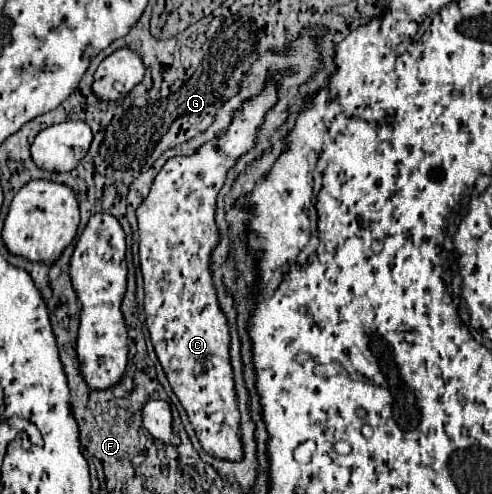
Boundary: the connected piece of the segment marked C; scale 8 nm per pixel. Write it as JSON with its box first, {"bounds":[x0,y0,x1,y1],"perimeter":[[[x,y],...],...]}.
{"bounds":[136,82,276,460],"perimeter":[[[268,82],[264,92],[258,98],[244,102],[242,110],[236,114],[236,118],[228,128],[228,134],[222,140],[202,146],[196,154],[169,159],[160,170],[160,174],[156,176],[148,198],[136,210],[138,228],[140,228],[138,230],[140,232],[138,234],[140,268],[144,274],[144,312],[146,312],[146,324],[150,330],[156,356],[166,372],[172,392],[178,396],[182,408],[186,410],[202,448],[208,454],[224,460],[240,460],[242,444],[238,436],[240,414],[236,406],[236,390],[232,380],[232,366],[228,360],[230,334],[228,334],[226,318],[218,308],[212,276],[208,270],[210,250],[216,246],[216,240],[218,240],[214,206],[216,206],[216,194],[224,182],[228,168],[234,164],[234,160],[240,154],[244,154],[252,146],[254,136],[260,124],[264,122],[264,114],[274,106],[274,102],[276,102],[276,86]]]}

